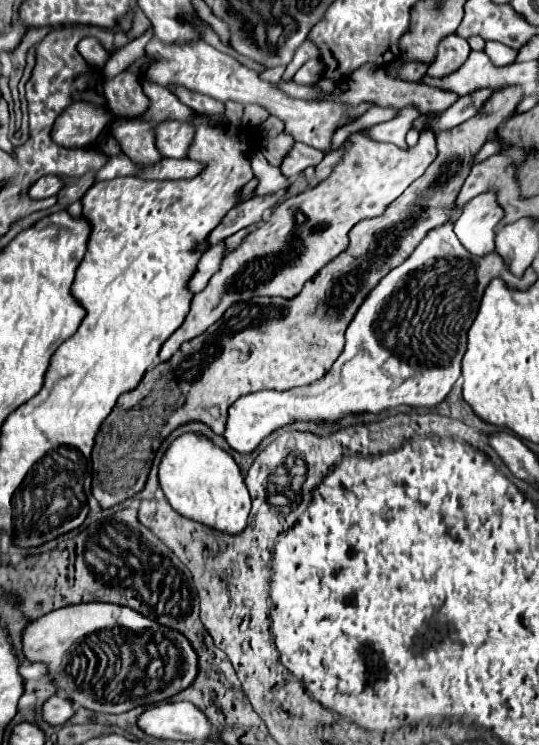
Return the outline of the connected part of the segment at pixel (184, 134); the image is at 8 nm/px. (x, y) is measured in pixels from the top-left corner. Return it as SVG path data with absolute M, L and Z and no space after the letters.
M161 121L155 129L155 147L163 157L183 159L193 143L195 127L185 121Z

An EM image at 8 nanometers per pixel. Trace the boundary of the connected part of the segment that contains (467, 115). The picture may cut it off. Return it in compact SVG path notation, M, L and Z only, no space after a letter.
M493 89L473 91L473 93L465 95L465 97L459 97L447 111L437 113L437 117L427 115L427 129L443 131L443 129L451 129L451 127L461 125L463 121L471 119L477 111L481 111L481 107L491 97L491 93L493 93Z

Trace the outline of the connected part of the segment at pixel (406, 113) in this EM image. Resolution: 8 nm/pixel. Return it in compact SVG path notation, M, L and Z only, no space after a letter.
M405 107L399 111L399 115L387 123L379 123L369 127L369 135L377 141L391 141L393 145L399 145L401 149L407 149L408 145L405 141L405 135L411 127L411 123L419 117L421 113L415 107Z

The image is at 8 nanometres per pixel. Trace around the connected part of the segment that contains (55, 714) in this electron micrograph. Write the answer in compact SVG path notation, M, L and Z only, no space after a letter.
M53 695L43 703L41 717L49 725L63 725L71 715L73 715L73 705L67 703L67 699L61 695Z

